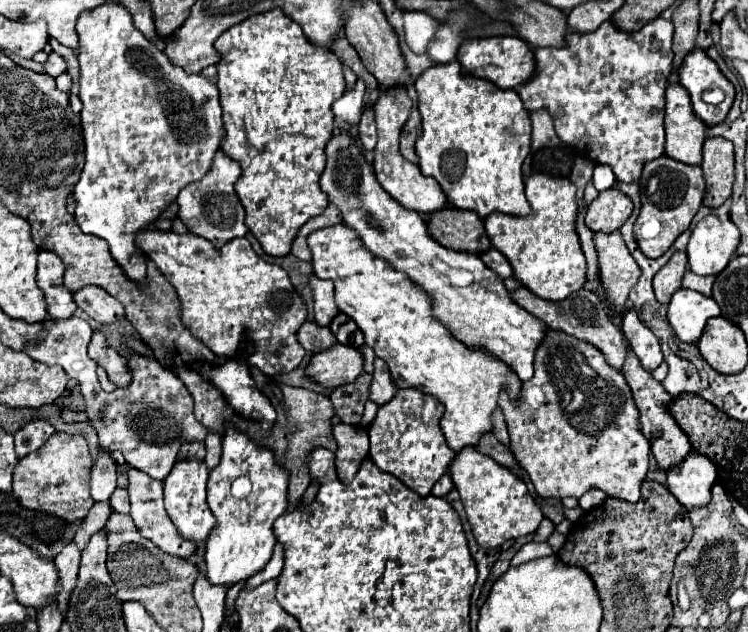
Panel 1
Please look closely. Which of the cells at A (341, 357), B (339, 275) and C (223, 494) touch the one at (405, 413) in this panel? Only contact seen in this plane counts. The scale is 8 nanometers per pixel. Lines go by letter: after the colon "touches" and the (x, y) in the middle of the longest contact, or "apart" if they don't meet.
A: apart
B: touches (440, 417)
C: apart

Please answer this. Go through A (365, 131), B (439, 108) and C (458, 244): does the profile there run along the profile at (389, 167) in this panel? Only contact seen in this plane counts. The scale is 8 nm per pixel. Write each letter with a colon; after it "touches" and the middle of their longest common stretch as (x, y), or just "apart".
A: touches (375, 129)
B: touches (436, 182)
C: touches (439, 210)

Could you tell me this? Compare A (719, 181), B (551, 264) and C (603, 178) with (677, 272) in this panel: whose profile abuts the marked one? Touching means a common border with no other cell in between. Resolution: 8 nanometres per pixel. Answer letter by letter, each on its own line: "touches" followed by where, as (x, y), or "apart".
A: apart
B: apart
C: apart

